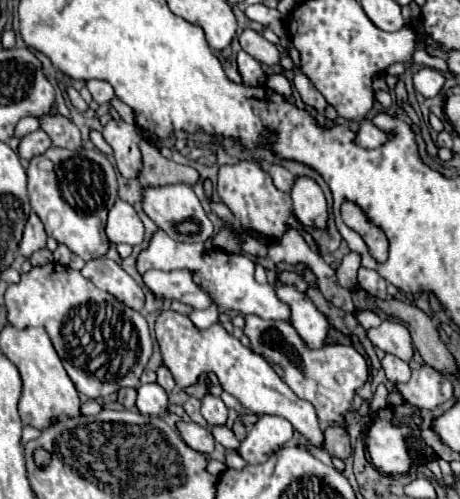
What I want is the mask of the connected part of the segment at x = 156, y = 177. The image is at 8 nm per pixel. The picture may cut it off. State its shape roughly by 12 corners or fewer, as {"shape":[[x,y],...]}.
{"shape":[[148,141],[140,143],[142,187],[182,181],[196,185],[200,173],[178,165]]}

